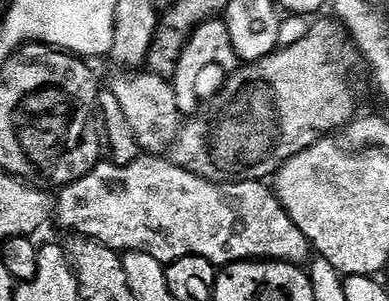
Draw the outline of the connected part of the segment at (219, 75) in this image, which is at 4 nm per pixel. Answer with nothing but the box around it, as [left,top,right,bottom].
[171,18,238,116]

